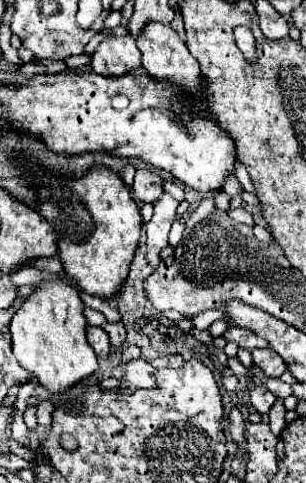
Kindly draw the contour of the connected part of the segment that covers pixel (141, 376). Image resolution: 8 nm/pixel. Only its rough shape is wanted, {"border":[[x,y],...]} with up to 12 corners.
{"border":[[143,359],[123,365],[121,389],[155,387],[153,367]]}

